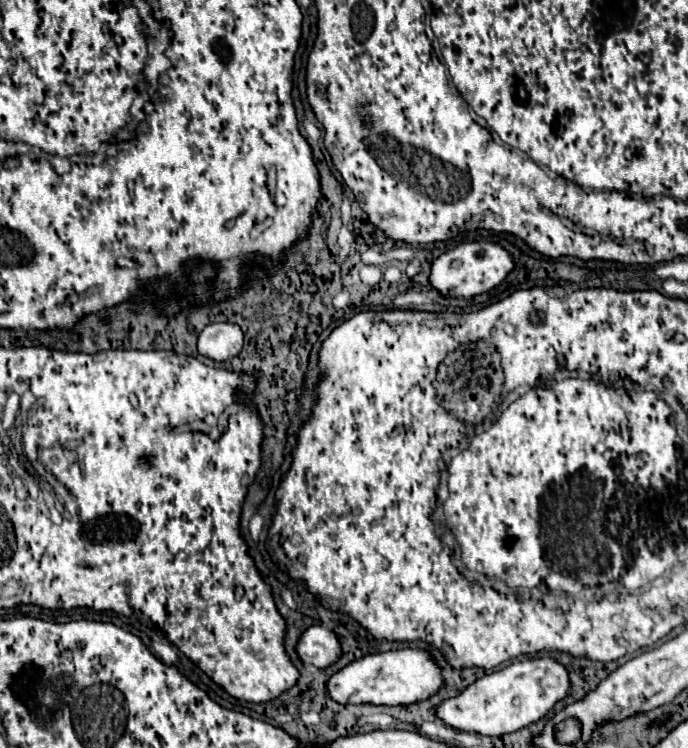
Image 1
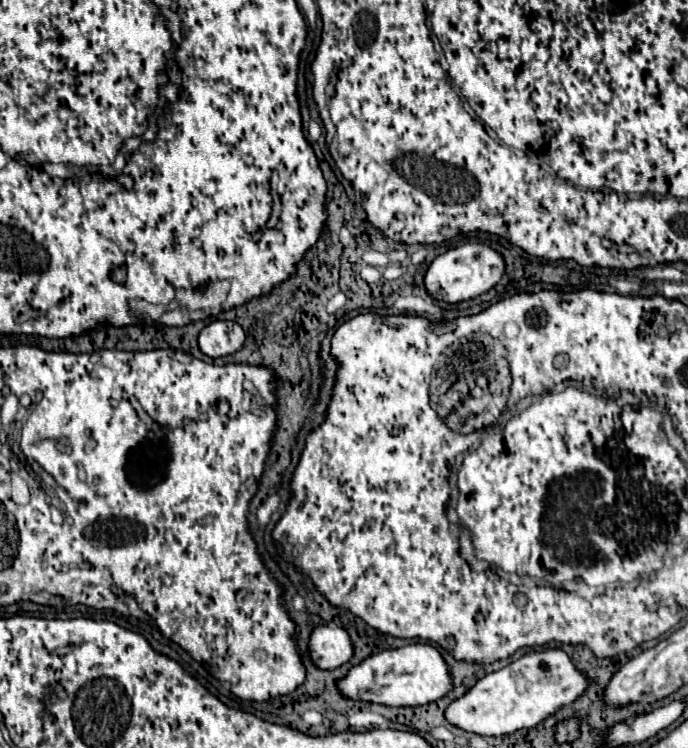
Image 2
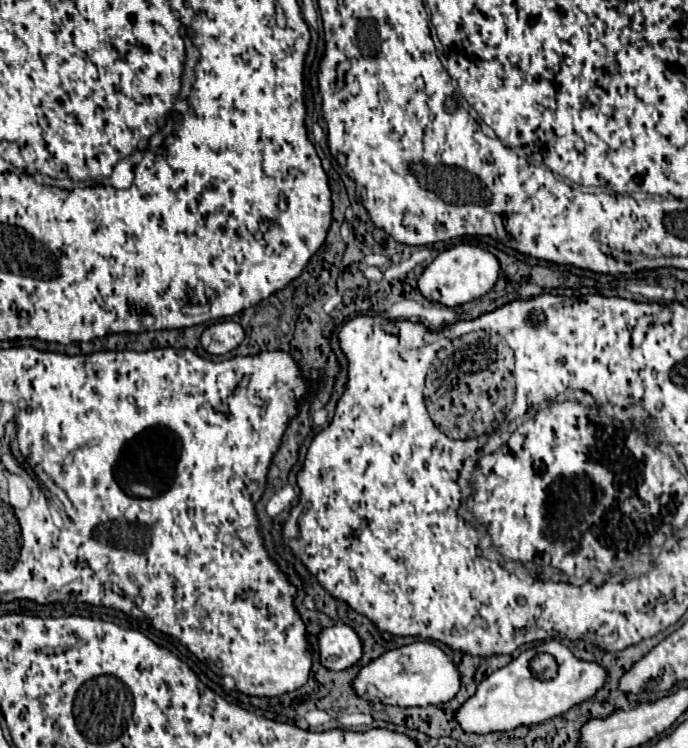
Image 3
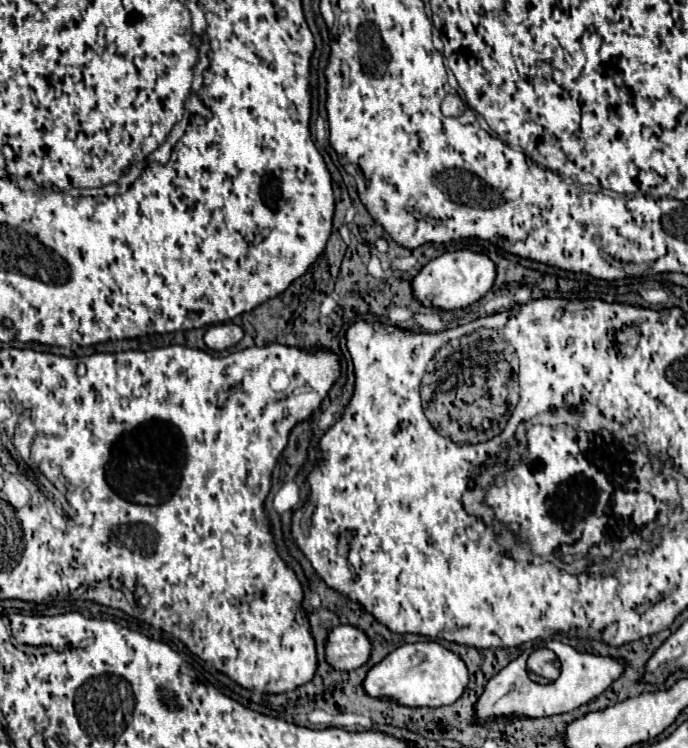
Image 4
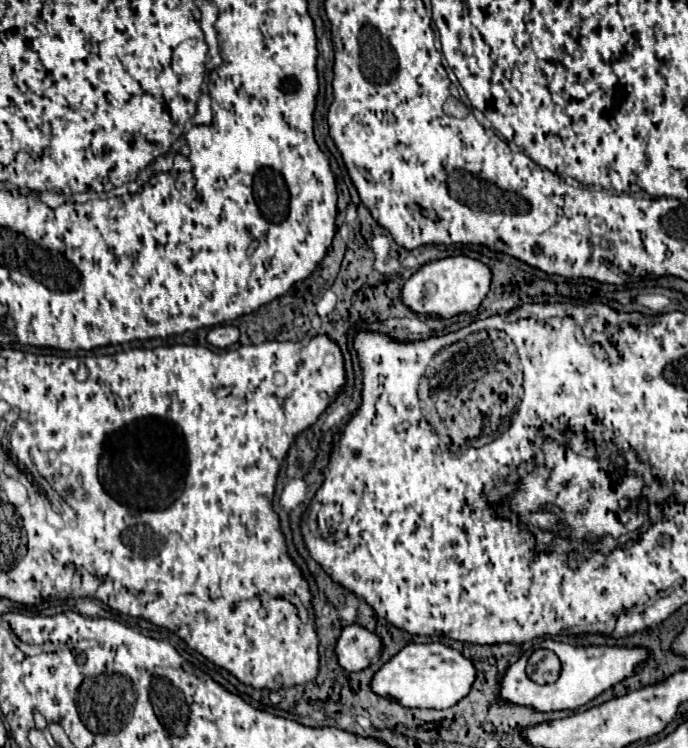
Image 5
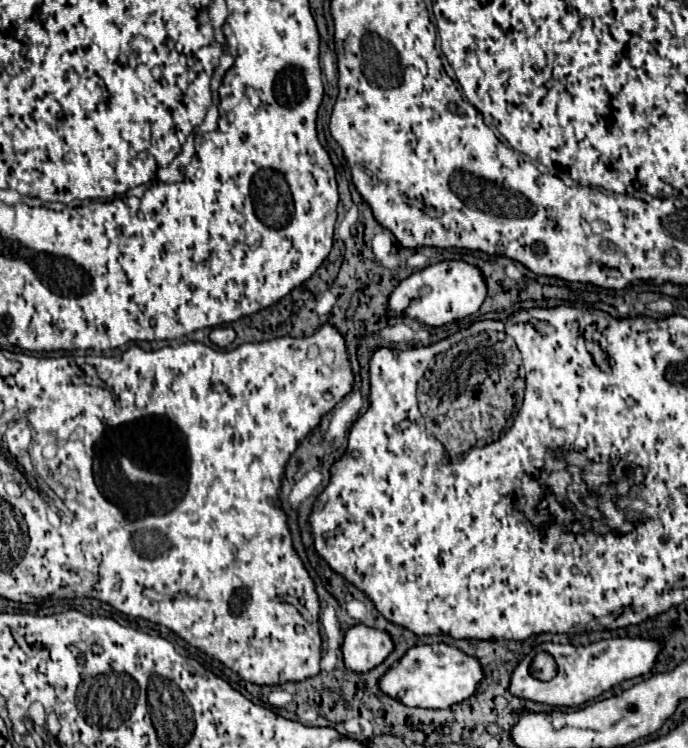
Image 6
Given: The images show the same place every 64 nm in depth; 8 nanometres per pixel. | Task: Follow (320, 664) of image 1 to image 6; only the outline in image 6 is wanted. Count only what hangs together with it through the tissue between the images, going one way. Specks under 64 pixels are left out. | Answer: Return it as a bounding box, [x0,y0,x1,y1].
[342,624,394,672]

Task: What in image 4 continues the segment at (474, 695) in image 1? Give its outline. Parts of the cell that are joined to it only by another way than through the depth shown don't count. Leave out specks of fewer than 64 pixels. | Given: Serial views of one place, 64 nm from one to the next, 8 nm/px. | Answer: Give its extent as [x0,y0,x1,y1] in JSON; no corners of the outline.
[476,640,628,722]

